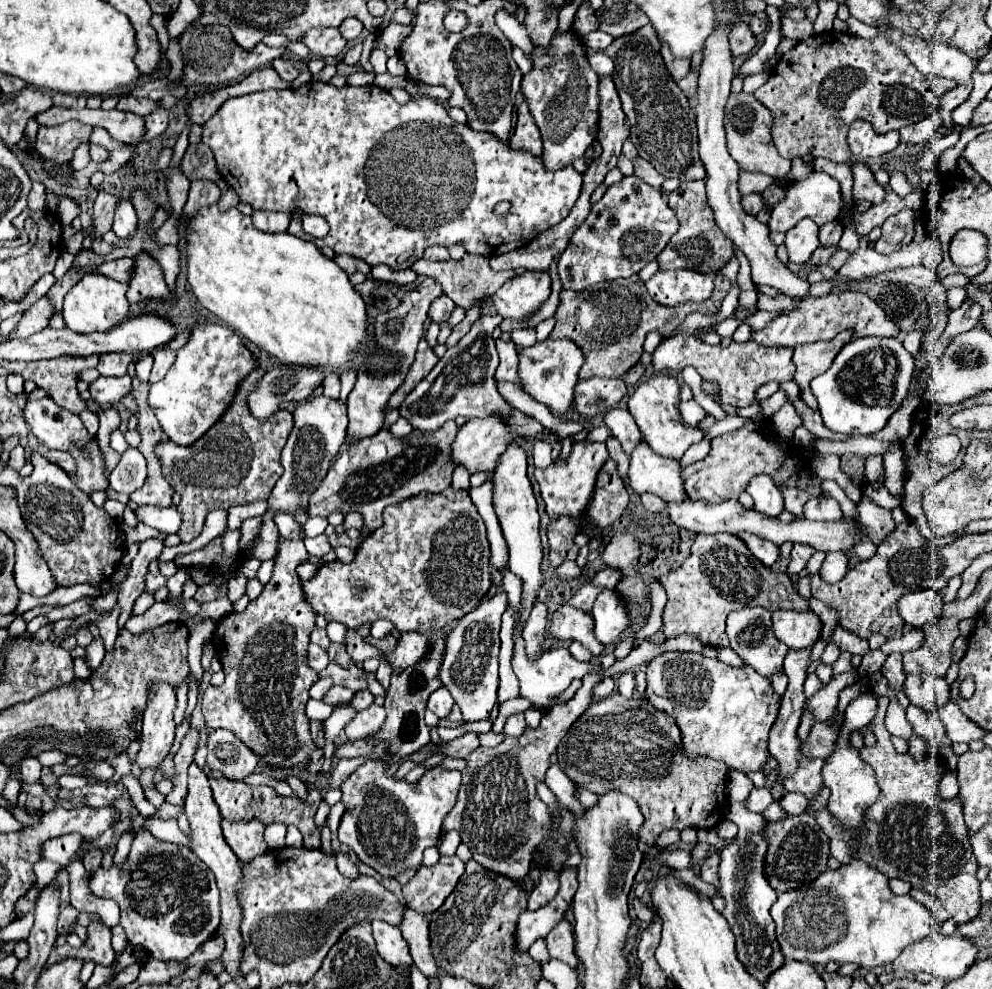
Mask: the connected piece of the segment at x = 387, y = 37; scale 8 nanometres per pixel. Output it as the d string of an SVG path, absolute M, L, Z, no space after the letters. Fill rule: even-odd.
M390 22L380 34L376 48L386 50L386 52L399 53L401 41L403 41L412 30L412 25L405 26Z

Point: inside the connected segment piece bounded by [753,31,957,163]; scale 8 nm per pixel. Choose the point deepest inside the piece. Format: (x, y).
(816, 90)

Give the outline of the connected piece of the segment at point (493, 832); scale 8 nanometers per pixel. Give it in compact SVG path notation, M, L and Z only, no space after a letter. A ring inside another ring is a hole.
M593 673L583 677L583 687L575 693L575 697L569 699L565 705L555 705L555 707L551 707L551 711L543 713L541 725L537 729L529 729L527 727L521 737L505 737L505 741L499 743L493 749L477 747L475 751L471 751L465 757L467 767L461 771L463 781L461 781L461 787L459 787L457 803L453 805L449 815L445 817L441 835L445 835L451 829L459 831L463 843L469 847L473 859L479 865L483 865L483 867L487 867L487 869L491 869L495 873L501 873L501 875L505 875L505 877L509 877L513 881L521 881L529 873L529 869L531 869L531 861L533 861L533 855L535 855L537 847L543 843L543 839L551 831L551 815L549 815L545 803L537 797L535 787L537 787L539 781L545 779L545 771L551 765L549 757L555 753L557 745L561 743L561 739L569 731L569 727L573 725L573 721L589 707L589 703L591 703L591 689L599 681L601 679L595 677Z

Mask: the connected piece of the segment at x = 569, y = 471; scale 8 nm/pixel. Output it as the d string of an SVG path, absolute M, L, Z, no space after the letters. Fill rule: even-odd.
M585 439L573 443L573 449L563 463L535 471L535 479L537 483L541 483L541 497L547 505L547 515L551 519L555 519L557 515L571 515L571 517L583 515L587 501L591 501L591 489L595 489L595 477L603 467L603 461L607 461L607 457L609 453L605 443L593 443Z

